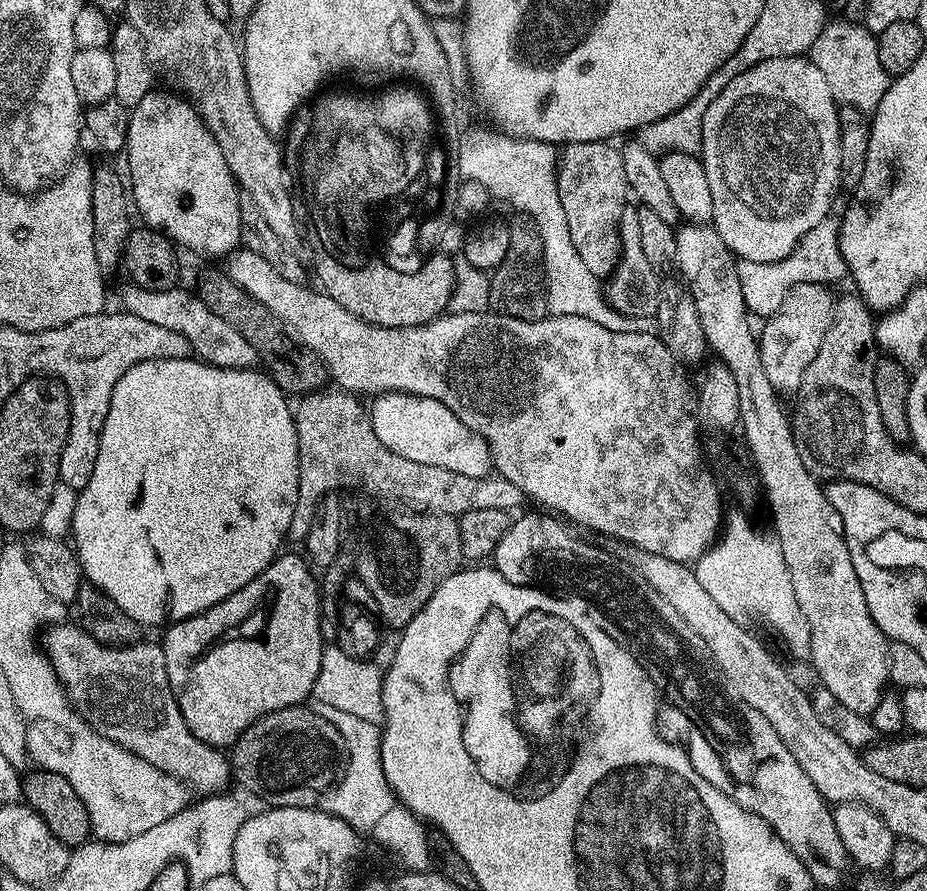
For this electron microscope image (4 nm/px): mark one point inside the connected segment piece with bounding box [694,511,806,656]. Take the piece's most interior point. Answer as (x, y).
(744, 571)

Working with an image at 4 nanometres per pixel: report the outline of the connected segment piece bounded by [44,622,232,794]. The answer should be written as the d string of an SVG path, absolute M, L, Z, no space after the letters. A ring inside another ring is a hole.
M57 623L47 629L49 632L44 650L60 684L65 688L68 699L80 716L100 736L130 750L194 790L196 788L202 791L202 794L216 794L223 791L225 789L223 787L232 778L231 763L221 749L195 738L193 732L186 726L185 718L182 717L181 708L170 686L169 674L166 672L163 645L157 641L154 643L147 640L130 645L102 644L79 625L64 623Z

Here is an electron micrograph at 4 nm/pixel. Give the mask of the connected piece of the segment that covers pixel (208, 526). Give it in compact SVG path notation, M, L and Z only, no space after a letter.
M189 358L187 360L144 360L141 364L135 364L130 370L126 370L126 374L122 374L122 378L118 378L118 382L114 386L114 394L110 398L110 410L106 414L106 422L102 426L102 438L98 446L98 462L94 462L94 474L90 474L90 482L86 482L86 486L79 489L78 495L71 505L72 508L72 540L76 559L80 562L80 571L83 579L87 583L93 584L96 588L100 588L114 602L118 602L118 606L122 606L122 610L126 610L126 614L130 614L130 618L134 618L134 622L138 622L141 626L148 624L161 624L167 626L177 620L185 620L191 616L197 616L199 612L205 612L207 608L213 608L218 602L222 602L226 598L230 598L230 594L234 594L238 590L242 590L254 578L258 578L277 556L281 555L280 548L286 541L288 531L292 525L294 518L294 506L298 502L298 478L300 477L300 459L298 458L298 434L296 433L296 417L294 415L293 405L290 403L289 397L276 385L275 379L267 371L256 372L255 367L251 368L219 368L213 364L209 364L199 358Z

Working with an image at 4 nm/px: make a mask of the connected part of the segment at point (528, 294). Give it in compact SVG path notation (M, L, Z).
M516 218L508 224L510 230L510 250L506 258L491 273L489 298L491 307L501 316L519 320L542 320L549 315L548 290L544 279L544 247L536 223L527 218Z

